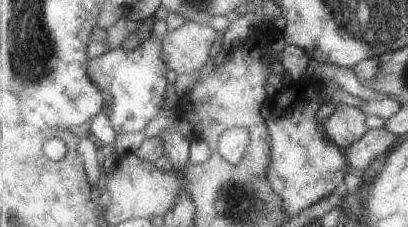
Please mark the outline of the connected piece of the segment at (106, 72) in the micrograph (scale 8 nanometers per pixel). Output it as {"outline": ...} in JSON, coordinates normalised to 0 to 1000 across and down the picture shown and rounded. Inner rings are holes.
{"outline":[[[370,154],[324,220],[301,220],[301,211],[275,216],[223,264],[221,344],[233,374],[250,401],[265,401],[277,427],[279,498],[272,515],[275,555],[292,586],[336,586],[348,577],[360,586],[368,573],[375,529],[375,436],[390,419],[390,454],[404,454],[409,436],[409,330],[414,330],[417,286],[402,264],[400,242],[400,163]]]}

